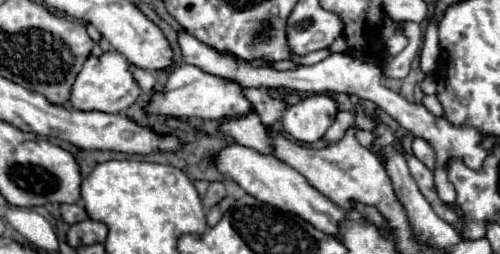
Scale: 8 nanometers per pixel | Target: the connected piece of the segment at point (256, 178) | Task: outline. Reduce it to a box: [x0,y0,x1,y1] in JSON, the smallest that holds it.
[215,143,343,235]

